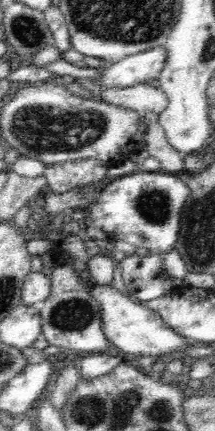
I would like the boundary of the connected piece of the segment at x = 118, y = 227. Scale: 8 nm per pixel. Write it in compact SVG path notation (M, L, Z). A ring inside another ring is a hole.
M138 169L130 175L115 177L105 183L97 201L86 211L87 223L99 227L113 240L126 241L139 249L149 249L153 253L152 256L162 256L161 253L165 253L173 245L177 247L178 233L181 231L181 213L189 195L190 188L183 180L183 176Z

